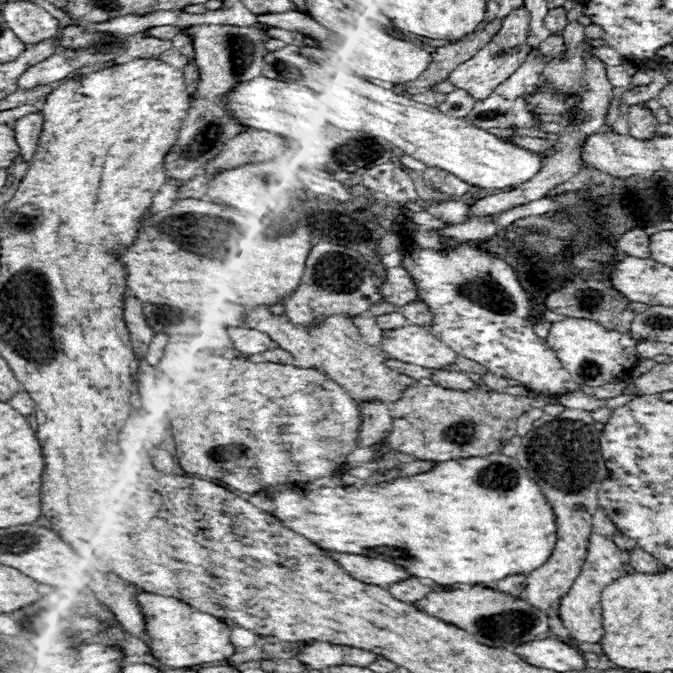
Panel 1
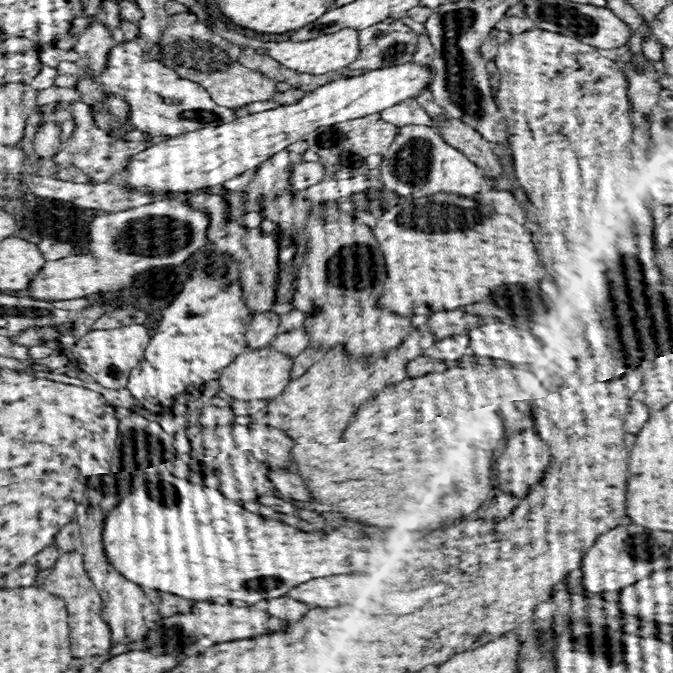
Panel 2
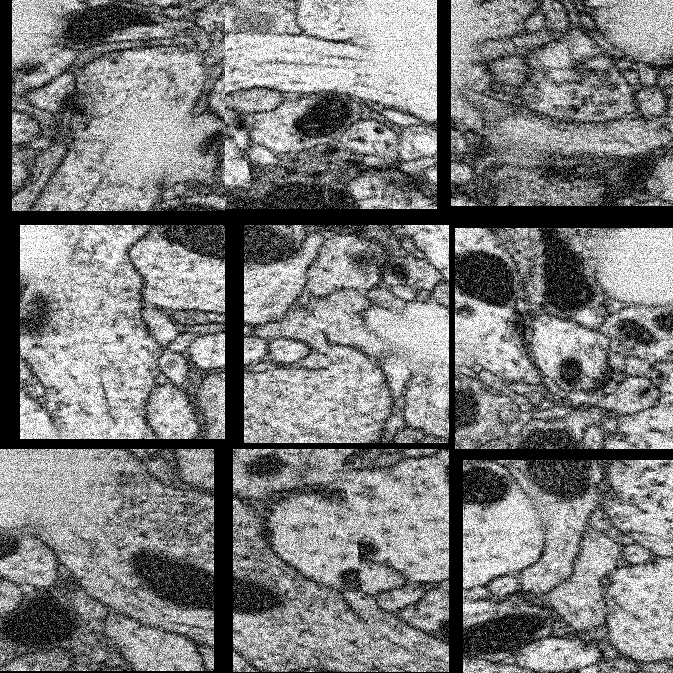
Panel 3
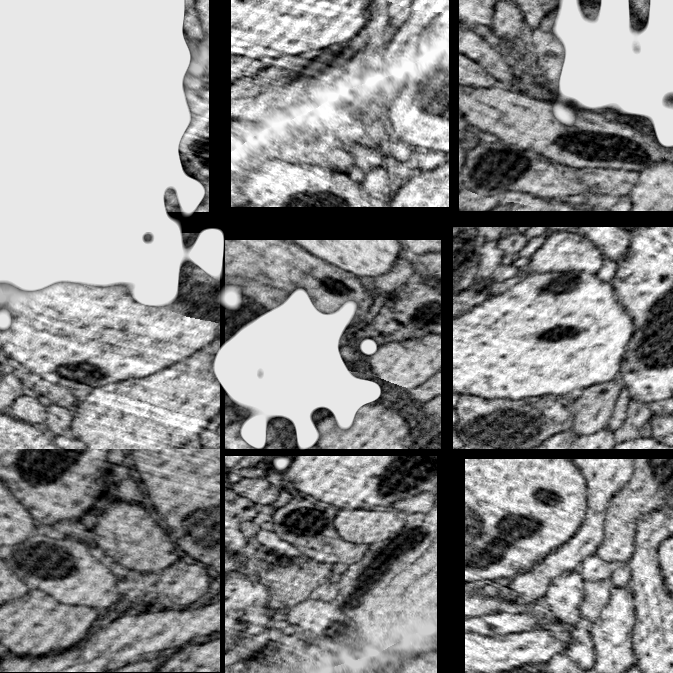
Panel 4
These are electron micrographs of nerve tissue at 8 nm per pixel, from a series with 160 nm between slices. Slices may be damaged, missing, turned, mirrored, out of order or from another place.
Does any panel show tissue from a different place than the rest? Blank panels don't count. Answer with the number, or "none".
none

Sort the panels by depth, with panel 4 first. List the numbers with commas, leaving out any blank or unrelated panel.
4, 2, 1, 3

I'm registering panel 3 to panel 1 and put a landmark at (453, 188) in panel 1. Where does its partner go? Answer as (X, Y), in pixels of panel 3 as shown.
(456, 155)

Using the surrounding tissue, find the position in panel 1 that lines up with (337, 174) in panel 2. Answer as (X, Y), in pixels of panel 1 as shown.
(360, 188)

